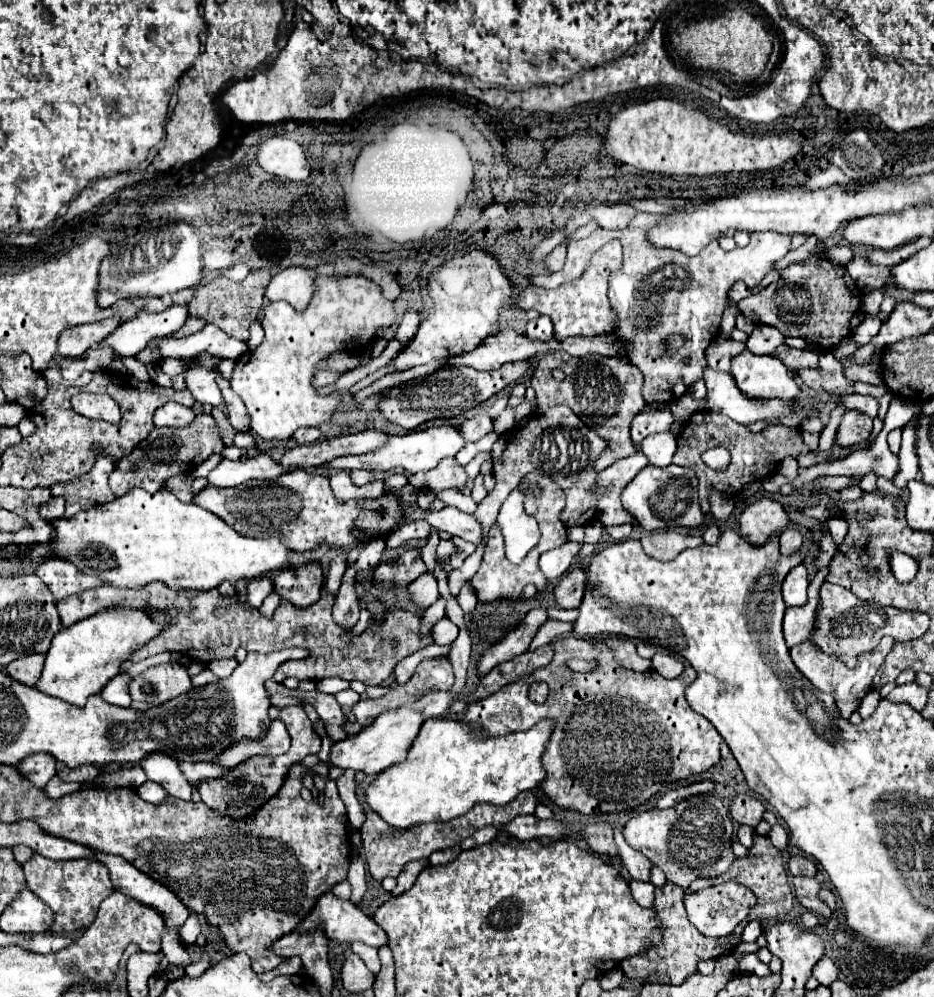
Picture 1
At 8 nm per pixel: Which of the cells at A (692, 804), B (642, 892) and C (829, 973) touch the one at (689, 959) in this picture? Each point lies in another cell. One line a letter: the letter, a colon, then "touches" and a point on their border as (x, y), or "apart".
A: touches (677, 884)
B: touches (654, 897)
C: apart

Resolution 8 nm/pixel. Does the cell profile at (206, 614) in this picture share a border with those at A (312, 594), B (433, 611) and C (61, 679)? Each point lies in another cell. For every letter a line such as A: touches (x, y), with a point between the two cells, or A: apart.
A: touches (306, 606)
B: touches (419, 629)
C: touches (128, 607)

